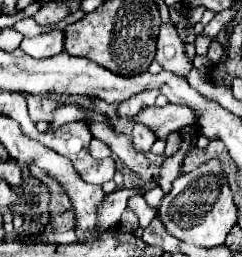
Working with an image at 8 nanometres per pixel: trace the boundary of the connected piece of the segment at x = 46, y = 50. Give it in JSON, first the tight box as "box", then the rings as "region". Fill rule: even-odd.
{"box":[21,29,63,57],"region":[[[53,29],[47,31],[43,35],[31,37],[31,39],[23,39],[21,49],[31,55],[31,57],[53,57],[55,53],[63,51],[63,31],[61,29]]]}

